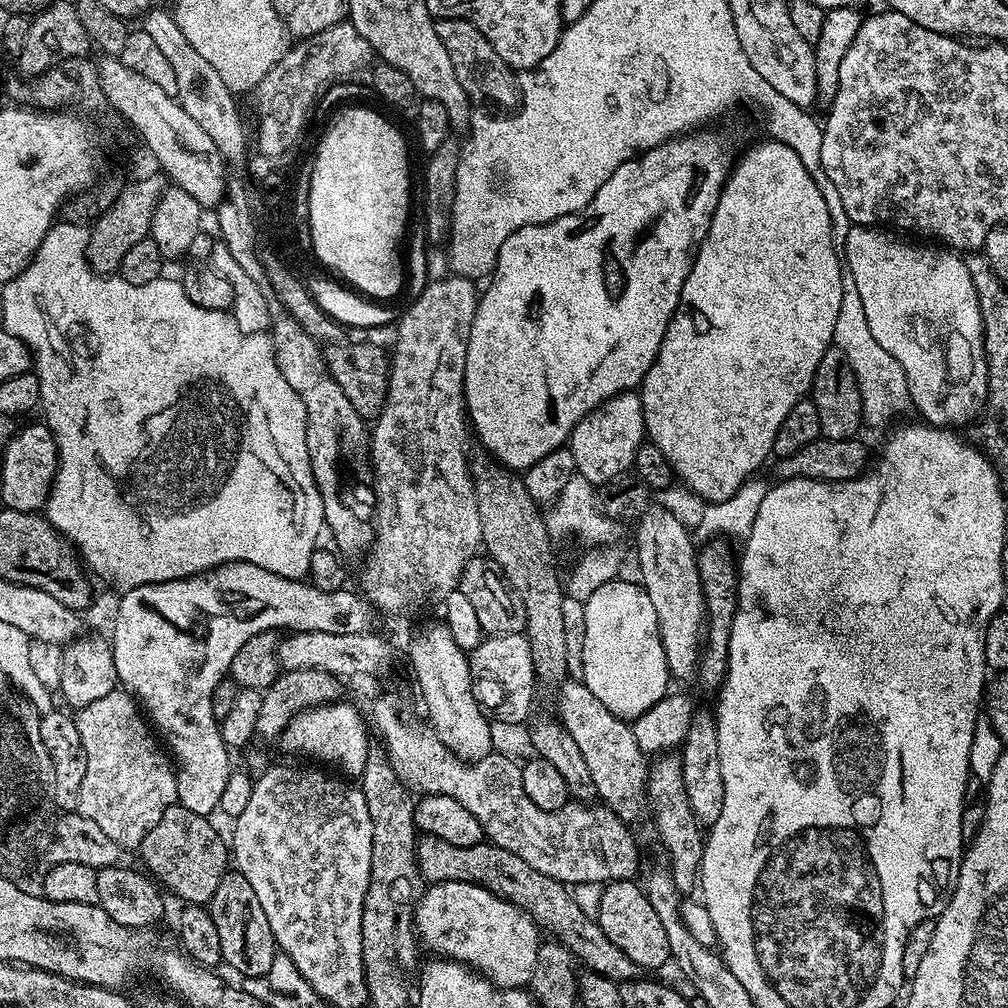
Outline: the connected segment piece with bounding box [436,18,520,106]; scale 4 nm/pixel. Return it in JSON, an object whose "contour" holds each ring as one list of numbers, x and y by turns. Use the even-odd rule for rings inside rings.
{"contour":[[450,18,436,20,438,38,446,46,446,54,450,54,450,62,454,66,454,74,458,74,458,82,462,82,462,90,466,90,469,100,493,100,496,104,519,105,520,86,518,76,509,68,502,58,498,58,498,50,486,42,486,38,468,20]]}

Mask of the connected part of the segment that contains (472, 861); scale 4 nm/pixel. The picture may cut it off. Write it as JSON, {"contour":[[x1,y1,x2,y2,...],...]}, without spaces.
{"contour":[[424,834,416,841,416,861,420,875,428,884,470,882,518,906,534,921,537,928,565,944,587,971,596,972,615,982,627,982,641,975,642,969,630,962,630,958,626,958,626,954,622,954,622,950,618,950,610,938,606,938,599,923,582,912,566,885,550,878,550,874,542,874,542,870,534,870,534,866,526,866,518,854,510,854,510,850,502,850,502,846,491,842,453,846,450,842,442,842,442,838]]}

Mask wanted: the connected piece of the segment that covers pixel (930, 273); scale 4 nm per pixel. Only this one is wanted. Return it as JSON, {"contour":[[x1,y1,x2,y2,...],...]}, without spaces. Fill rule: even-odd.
{"contour":[[884,226,849,227,848,237,845,238,842,245,842,256,846,261,847,271,850,273,850,284,851,287,858,290,858,294,862,294,866,322,870,322,870,331,874,333,874,339,882,345,882,350,890,350,890,354,894,354,894,358,898,358,898,366,902,366,902,374,906,374,911,407,917,408,924,415,921,417,933,426,960,426,956,424,964,424,967,420,974,419,976,415,979,417,985,411,988,398,988,359,984,356,984,323,982,322,980,299,974,290,974,280,970,278,965,257,959,251,949,250,944,246,927,248,924,244,911,244,910,241,903,240,900,236,903,235]]}

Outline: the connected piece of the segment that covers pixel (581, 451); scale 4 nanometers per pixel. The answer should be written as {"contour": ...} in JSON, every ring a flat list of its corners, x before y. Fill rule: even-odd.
{"contour":[[633,390,612,396,580,419,569,436,568,447,577,475,586,478,594,486,603,486,619,479,620,474,635,465,637,448,645,438,643,397]]}

